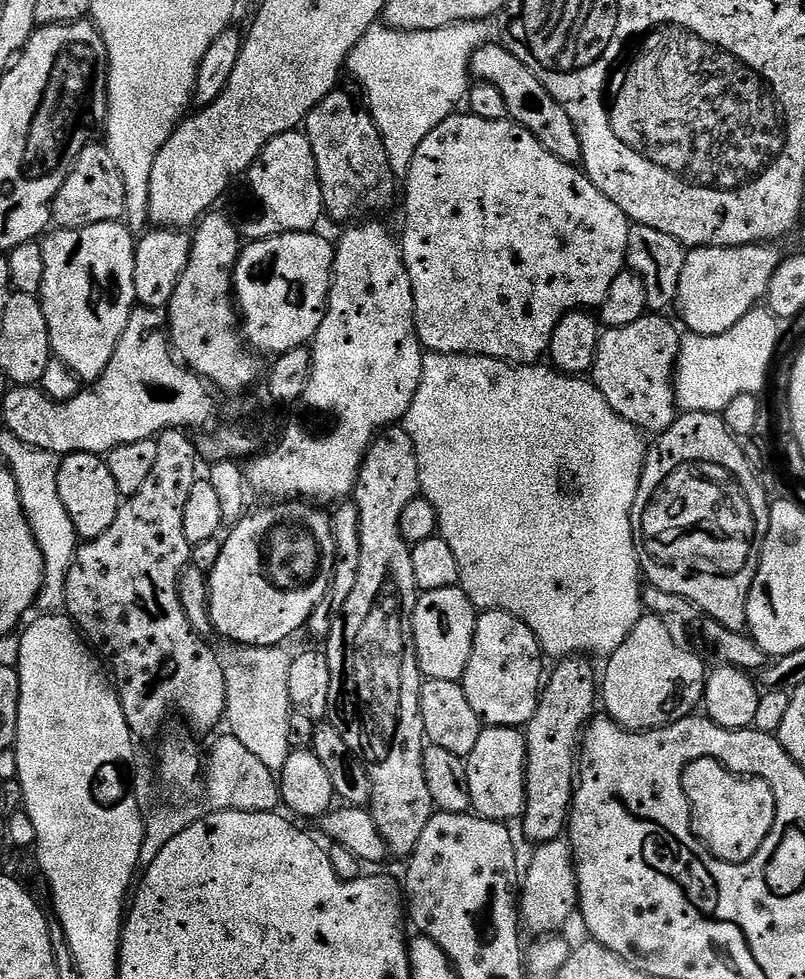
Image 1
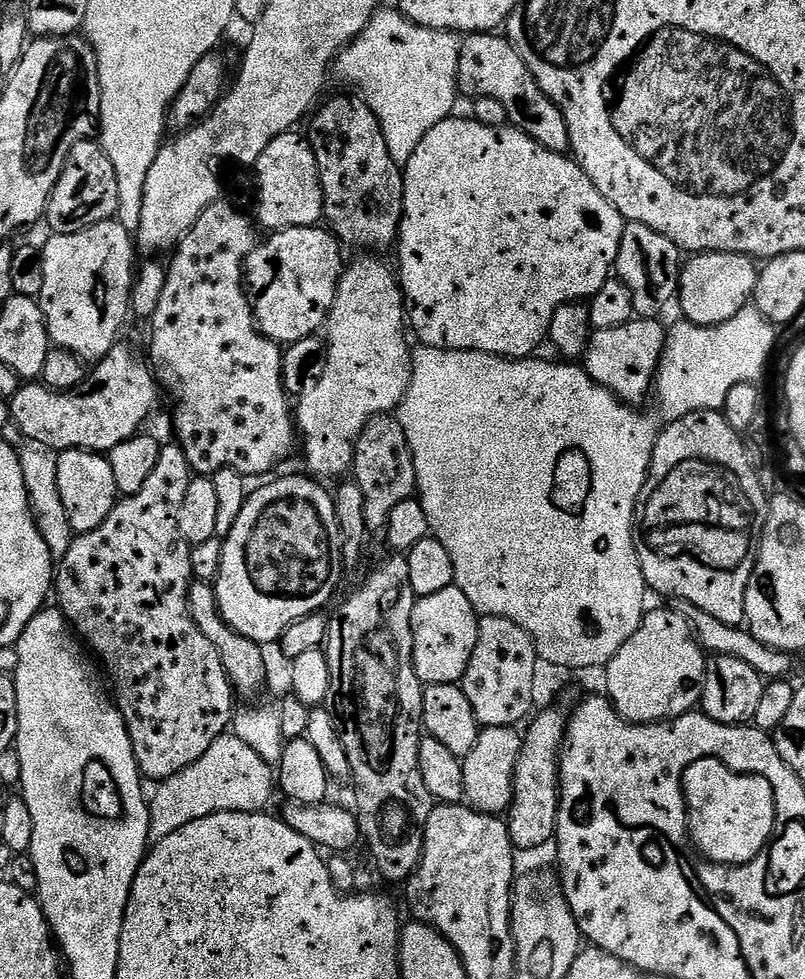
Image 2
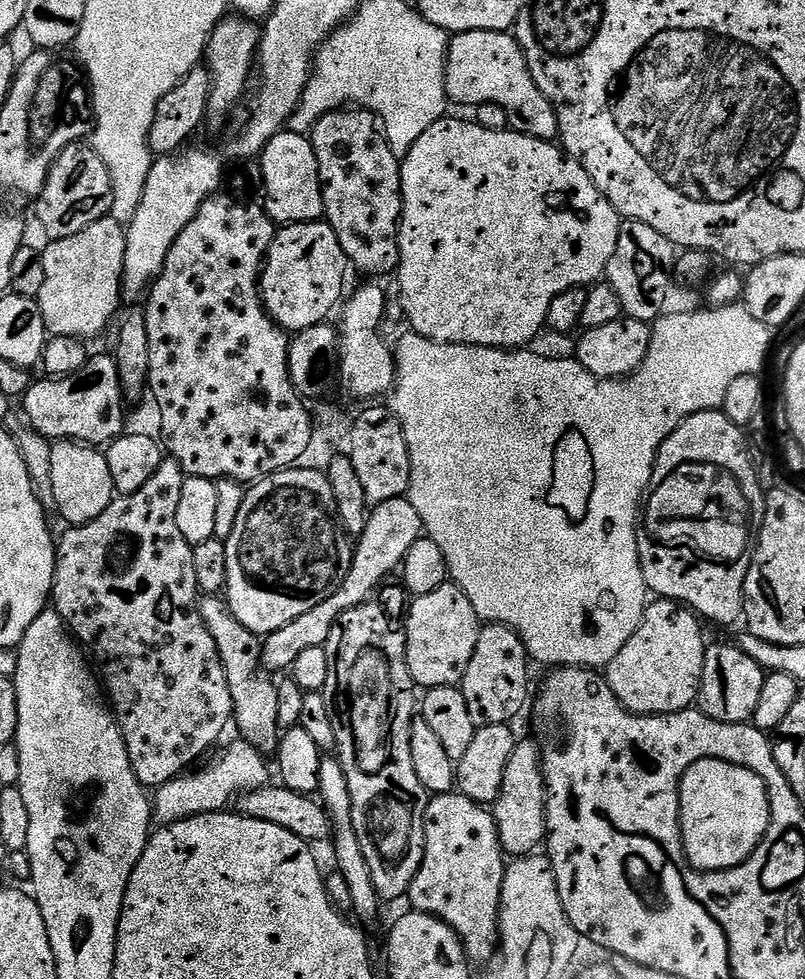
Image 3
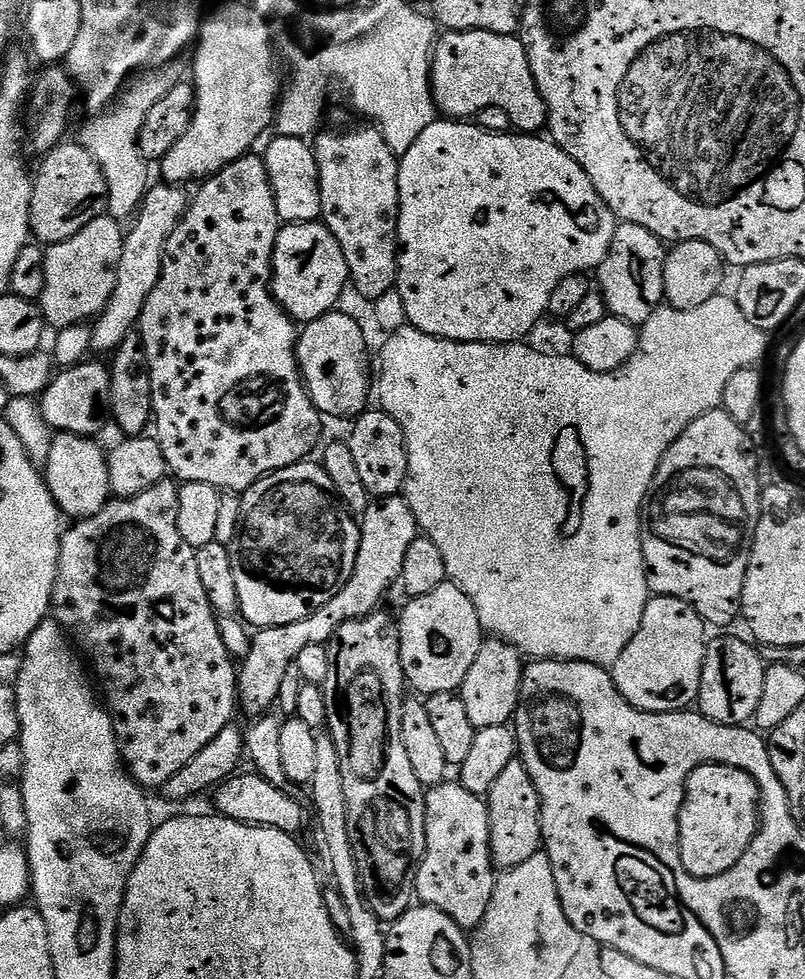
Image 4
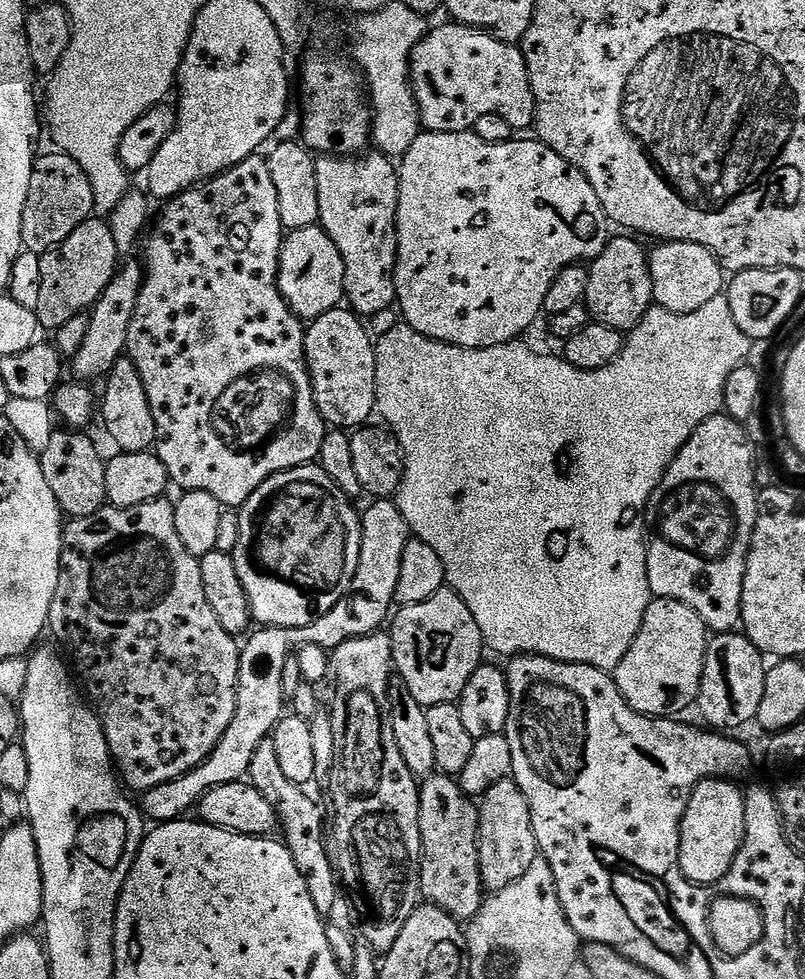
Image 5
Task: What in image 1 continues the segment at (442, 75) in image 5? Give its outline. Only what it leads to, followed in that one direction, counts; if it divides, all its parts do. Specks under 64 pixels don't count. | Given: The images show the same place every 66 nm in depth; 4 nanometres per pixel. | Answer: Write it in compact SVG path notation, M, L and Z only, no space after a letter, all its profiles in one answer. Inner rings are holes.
M499 42L483 44L475 54L472 55L471 75L477 81L494 86L502 90L506 98L506 110L509 117L521 124L554 158L558 158L567 164L579 165L582 161L582 142L578 142L578 130L574 130L574 122L570 122L570 114L558 106L558 102L538 82L538 78L510 50Z

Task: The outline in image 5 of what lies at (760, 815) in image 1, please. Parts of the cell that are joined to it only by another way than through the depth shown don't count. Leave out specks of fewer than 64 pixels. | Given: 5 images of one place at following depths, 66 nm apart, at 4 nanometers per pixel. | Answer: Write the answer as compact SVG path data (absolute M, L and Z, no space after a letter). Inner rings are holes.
M722 776L705 777L692 791L683 814L679 834L679 862L695 884L715 886L730 870L744 844L747 828L747 801L742 788Z

